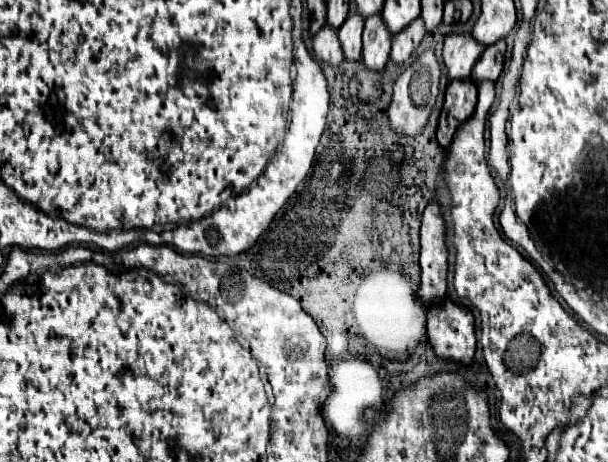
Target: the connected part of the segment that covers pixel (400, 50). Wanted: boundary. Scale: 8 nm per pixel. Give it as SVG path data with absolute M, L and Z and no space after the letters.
M417 18L413 24L409 24L409 28L405 28L405 32L401 32L401 36L393 38L391 60L395 64L409 62L411 54L415 52L415 48L423 40L423 36L425 36L425 28L421 28L421 18Z

